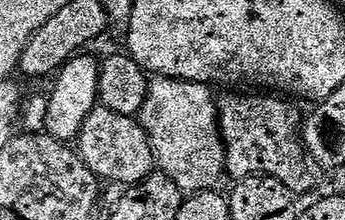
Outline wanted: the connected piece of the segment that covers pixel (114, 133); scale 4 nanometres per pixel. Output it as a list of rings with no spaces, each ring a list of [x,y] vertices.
[[[104,106],[94,108],[87,122],[83,122],[79,151],[85,165],[102,181],[114,180],[117,184],[132,186],[154,175],[155,144],[146,132],[144,123],[137,122],[134,117],[113,112]]]

